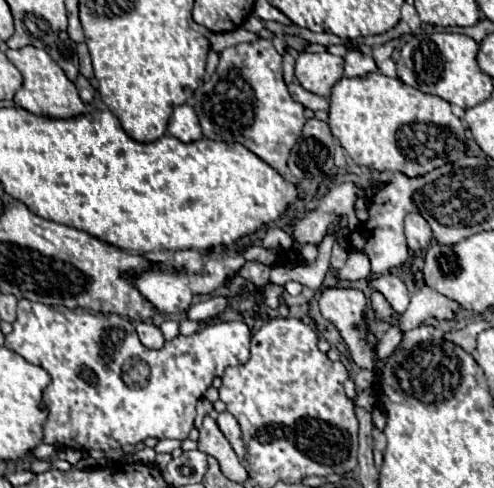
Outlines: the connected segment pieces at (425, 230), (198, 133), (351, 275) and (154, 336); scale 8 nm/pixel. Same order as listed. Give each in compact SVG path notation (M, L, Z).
M420 213L406 215L406 239L408 239L408 247L412 251L420 251L430 245L432 229Z
M178 105L172 111L168 131L170 131L170 135L174 135L176 139L180 139L184 143L192 143L192 141L202 139L202 129L200 129L198 117L190 105Z
M350 251L346 265L338 271L338 277L340 279L348 279L348 281L358 281L358 279L366 277L368 273L370 273L368 255L362 253L362 251Z
M140 321L140 323L136 325L136 331L138 331L140 341L142 341L148 349L160 349L160 347L164 345L162 331L160 331L158 325L154 325L154 323L144 323L144 321Z

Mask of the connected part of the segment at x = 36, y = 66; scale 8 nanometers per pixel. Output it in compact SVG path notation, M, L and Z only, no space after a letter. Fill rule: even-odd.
M24 47L24 49L6 49L6 57L16 65L16 69L22 73L24 83L18 89L14 103L20 105L22 109L34 113L34 115L44 115L52 119L68 119L86 113L86 105L78 97L76 85L64 75L60 65L44 51L38 47Z

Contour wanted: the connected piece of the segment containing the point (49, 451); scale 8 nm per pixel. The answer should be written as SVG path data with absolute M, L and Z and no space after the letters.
M40 443L38 447L34 447L34 449L30 451L30 455L36 457L36 459L50 459L54 453L56 453L56 447L46 445L46 443Z

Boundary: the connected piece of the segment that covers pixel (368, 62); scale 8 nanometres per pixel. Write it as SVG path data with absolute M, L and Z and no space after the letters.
M358 51L346 53L346 57L344 57L344 75L346 77L362 77L372 71L376 71L376 63L370 55L364 55Z

